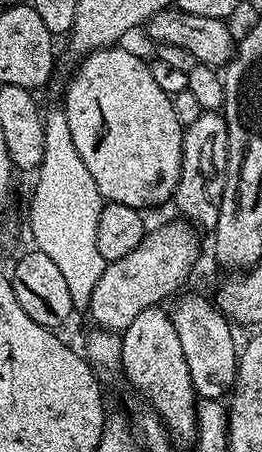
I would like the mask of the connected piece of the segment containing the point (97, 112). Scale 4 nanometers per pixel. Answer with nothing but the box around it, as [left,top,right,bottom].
[64,47,184,210]

